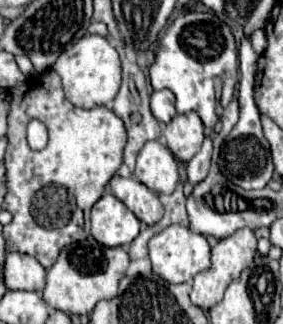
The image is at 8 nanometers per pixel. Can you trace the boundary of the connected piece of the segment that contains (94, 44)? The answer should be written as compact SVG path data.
M87 33L81 37L73 47L63 51L59 59L55 61L53 69L63 81L65 97L75 105L83 109L93 109L99 105L107 105L115 99L119 85L121 85L121 61L115 51L115 47L109 45L109 41L101 35Z

